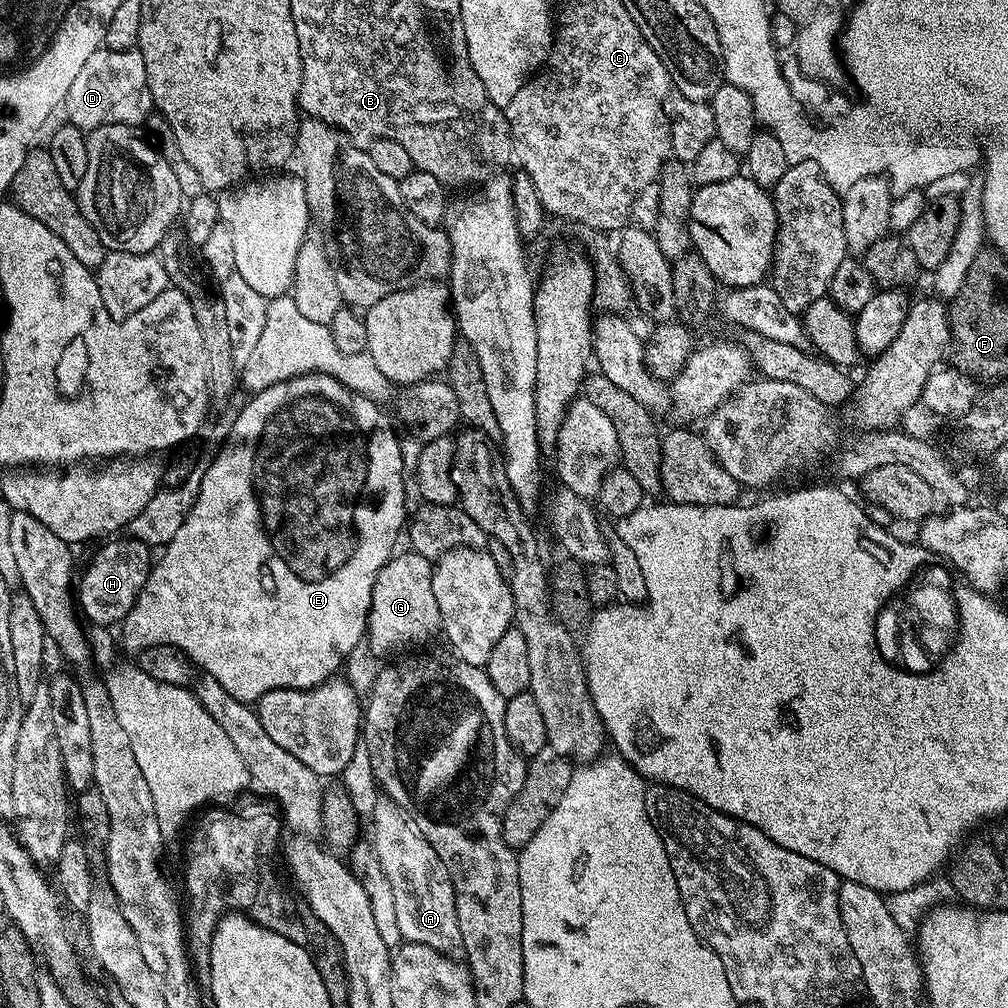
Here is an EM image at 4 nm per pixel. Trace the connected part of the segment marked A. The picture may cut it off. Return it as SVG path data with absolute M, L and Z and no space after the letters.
M380 798L372 808L372 848L394 894L395 917L398 918L402 941L430 946L436 952L455 953L461 942L456 895L450 874L434 846L426 842L409 820L408 813L393 800Z

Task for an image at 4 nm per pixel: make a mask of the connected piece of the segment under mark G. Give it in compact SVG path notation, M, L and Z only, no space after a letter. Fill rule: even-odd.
M411 550L397 551L386 566L382 566L370 598L366 633L366 643L377 658L395 657L405 650L415 649L412 648L415 644L428 644L441 635L438 601L434 599L432 585L433 567L433 561Z

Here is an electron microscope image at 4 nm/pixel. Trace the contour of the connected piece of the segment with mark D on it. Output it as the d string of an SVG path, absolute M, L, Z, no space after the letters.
M102 46L90 54L89 60L70 85L63 107L68 108L67 123L85 130L107 124L140 126L144 119L147 121L148 111L151 113L154 105L146 78L146 62L142 62L140 51L136 48L110 50Z

